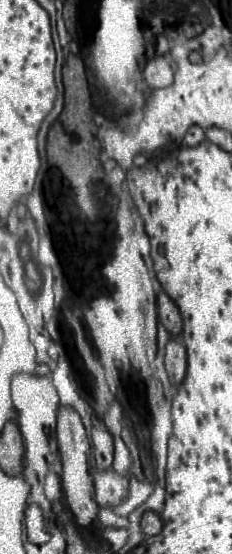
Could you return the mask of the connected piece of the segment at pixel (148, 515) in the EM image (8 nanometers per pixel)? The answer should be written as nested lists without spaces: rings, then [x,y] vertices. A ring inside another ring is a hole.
[[[145,512],[143,518],[141,518],[141,530],[145,536],[155,536],[159,534],[163,528],[161,524],[161,518],[155,514],[155,512]]]

